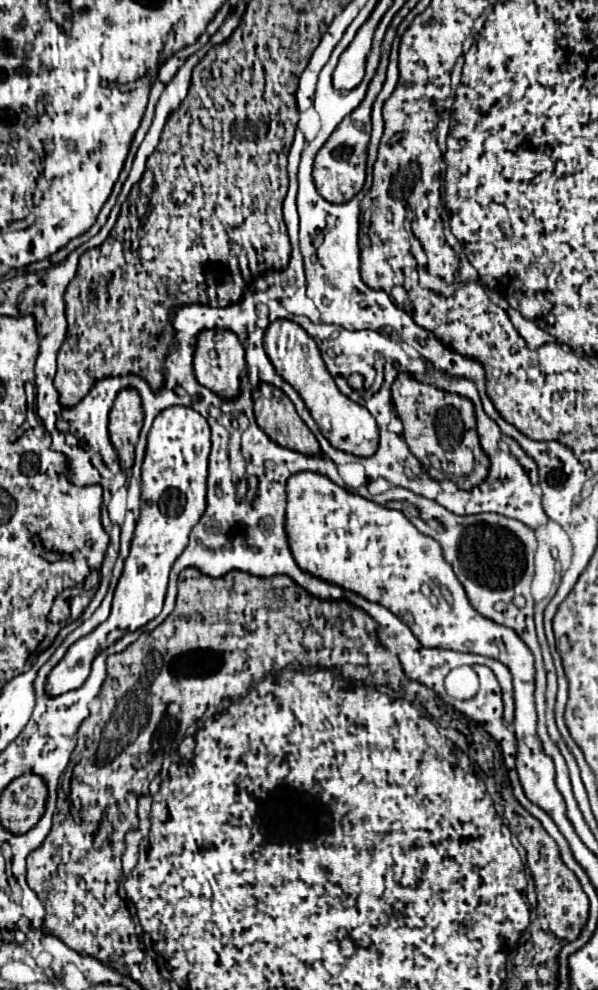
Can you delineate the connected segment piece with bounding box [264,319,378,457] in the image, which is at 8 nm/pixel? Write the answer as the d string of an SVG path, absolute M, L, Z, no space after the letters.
M278 319L270 323L270 327L266 329L264 341L266 341L266 355L270 357L276 373L298 391L298 395L306 403L308 411L320 425L320 431L330 441L330 445L346 453L356 453L360 457L374 455L378 449L376 419L368 413L366 407L350 401L346 395L340 393L340 389L336 387L332 375L328 373L322 361L320 349L316 347L314 339L300 325L294 325L294 321Z

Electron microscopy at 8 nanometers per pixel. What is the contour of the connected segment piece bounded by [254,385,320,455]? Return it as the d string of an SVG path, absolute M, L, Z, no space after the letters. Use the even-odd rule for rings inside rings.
M260 385L254 393L254 415L256 415L256 423L258 427L280 447L284 449L292 449L304 455L318 455L320 453L320 445L316 441L316 437L312 435L312 431L306 427L306 423L298 417L292 401L276 387L272 385Z

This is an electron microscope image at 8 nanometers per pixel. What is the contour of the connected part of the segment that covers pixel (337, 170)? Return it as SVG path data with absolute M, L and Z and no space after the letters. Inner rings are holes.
M394 19L394 23L388 27L384 41L382 41L382 55L380 55L380 65L378 71L374 75L374 79L368 85L368 93L364 97L364 101L334 129L334 133L330 135L330 139L326 141L326 145L318 151L316 161L314 161L314 183L318 193L330 201L330 203L346 203L350 201L364 185L364 173L366 173L366 149L368 149L368 141L370 141L370 111L372 111L372 103L376 99L376 95L380 93L384 79L386 79L386 65L388 65L388 53L390 53L390 45L392 39L396 35L396 27L398 27L400 19Z

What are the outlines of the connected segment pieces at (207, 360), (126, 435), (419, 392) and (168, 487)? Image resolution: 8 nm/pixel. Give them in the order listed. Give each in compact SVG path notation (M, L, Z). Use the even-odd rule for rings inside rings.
M206 329L198 335L194 351L194 371L200 385L210 389L222 399L236 399L242 389L242 379L246 377L244 347L238 337L224 329Z
M132 389L118 393L114 407L110 411L108 433L118 453L122 471L130 469L134 463L134 445L142 429L142 419L144 419L144 413L142 413L142 403L138 393L134 393Z
M398 375L392 385L392 403L396 415L400 417L404 431L402 437L408 443L410 451L418 457L422 467L436 481L452 479L460 489L472 489L488 475L488 457L484 455L478 435L474 407L468 399L452 393L444 393L430 385L420 385L412 377ZM434 455L440 461L440 467L434 467L430 461Z
M174 405L174 407L162 411L154 419L152 429L148 433L146 457L144 457L144 463L142 463L142 511L140 511L140 519L136 523L134 539L132 539L132 545L130 545L130 555L124 561L124 571L122 571L122 577L120 577L118 587L114 591L110 617L102 625L98 625L92 633L88 633L86 637L78 639L68 649L64 659L52 669L52 673L50 673L48 681L46 681L46 693L50 697L58 697L62 693L78 689L88 679L92 659L100 653L100 649L106 649L108 645L116 643L122 635L144 627L148 621L152 621L154 617L160 615L162 605L164 605L166 585L168 585L168 573L170 573L174 561L186 549L190 529L198 523L198 519L202 517L202 513L206 509L206 479L208 479L210 447L212 447L210 427L208 427L206 419L200 413L196 413L194 409Z

